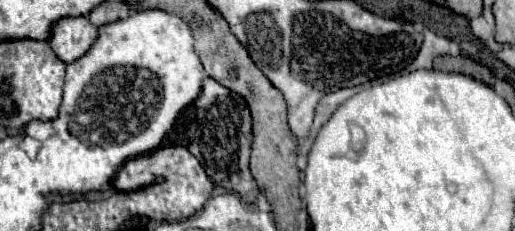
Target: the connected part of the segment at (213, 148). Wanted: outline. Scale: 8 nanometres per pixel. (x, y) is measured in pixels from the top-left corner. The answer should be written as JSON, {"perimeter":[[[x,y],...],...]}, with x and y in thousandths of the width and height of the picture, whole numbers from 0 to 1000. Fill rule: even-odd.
{"perimeter":[[[414,338],[394,346],[394,381],[386,424],[379,433],[383,528],[390,563],[390,597],[383,597],[371,632],[379,675],[386,684],[394,736],[417,805],[433,805],[437,823],[460,831],[480,874],[495,874],[503,848],[503,814],[483,745],[483,667],[487,667],[487,494],[480,442],[464,416],[417,355]]]}

